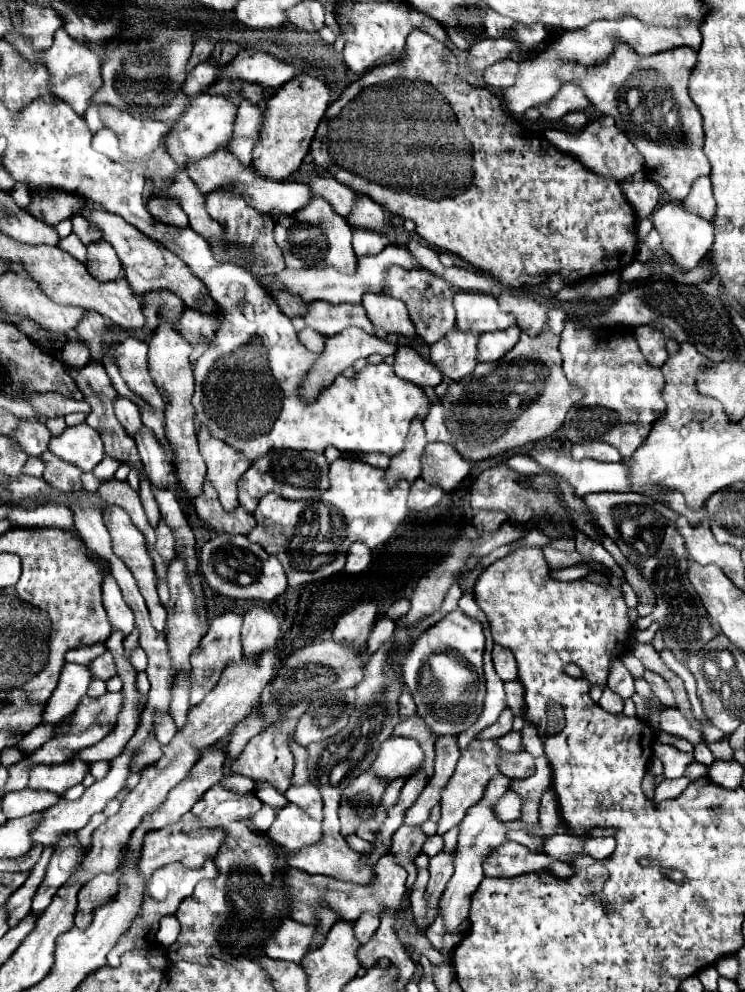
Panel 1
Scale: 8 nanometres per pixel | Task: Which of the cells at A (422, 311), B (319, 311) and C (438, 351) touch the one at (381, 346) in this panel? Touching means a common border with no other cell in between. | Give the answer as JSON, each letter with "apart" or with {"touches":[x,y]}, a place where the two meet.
{"A":"apart","B":{"touches":[341,330]},"C":"apart"}

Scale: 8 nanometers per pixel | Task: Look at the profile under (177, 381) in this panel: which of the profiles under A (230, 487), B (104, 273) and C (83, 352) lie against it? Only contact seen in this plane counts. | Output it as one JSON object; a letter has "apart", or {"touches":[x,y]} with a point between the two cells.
{"A":{"touches":[200,453]},"B":"apart","C":"apart"}

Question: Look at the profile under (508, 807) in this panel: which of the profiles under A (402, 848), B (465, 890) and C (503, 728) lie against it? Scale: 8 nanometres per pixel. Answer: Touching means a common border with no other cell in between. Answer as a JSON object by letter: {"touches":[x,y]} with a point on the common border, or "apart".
{"A":"apart","B":{"touches":[496,803]},"C":"apart"}

